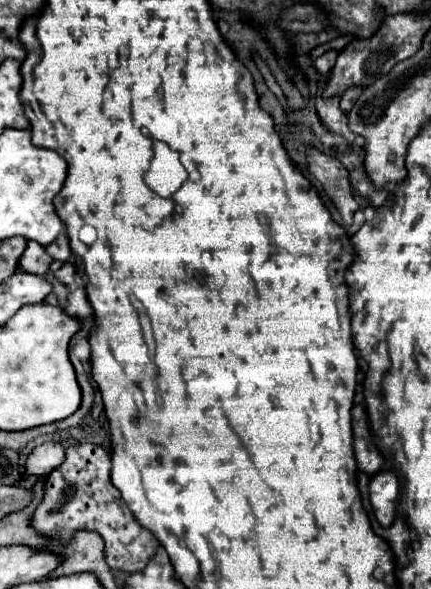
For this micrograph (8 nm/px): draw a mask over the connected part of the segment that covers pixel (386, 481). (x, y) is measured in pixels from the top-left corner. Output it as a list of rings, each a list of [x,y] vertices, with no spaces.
[[[381,470],[371,478],[371,484],[369,484],[371,506],[379,524],[385,528],[391,526],[395,520],[397,496],[399,496],[399,480],[395,472]]]

